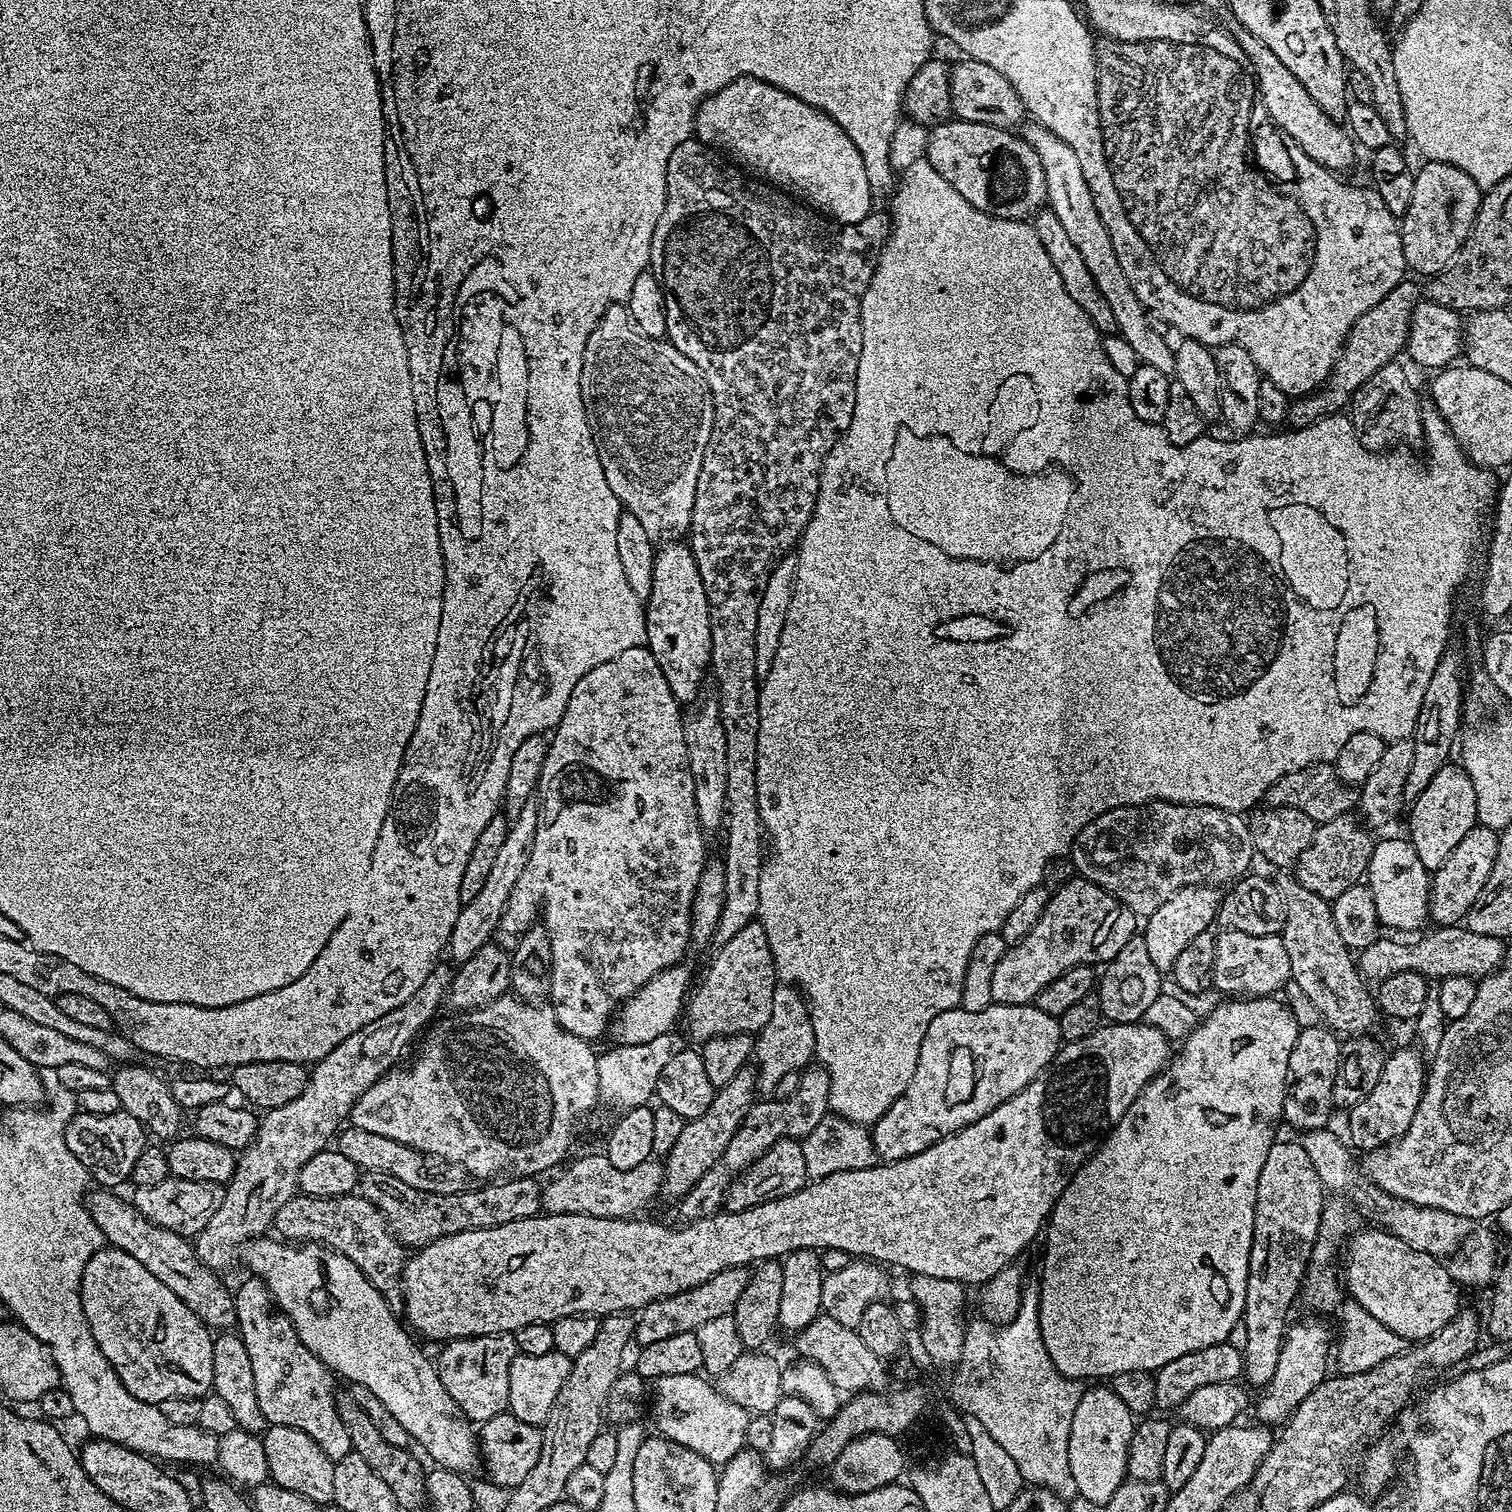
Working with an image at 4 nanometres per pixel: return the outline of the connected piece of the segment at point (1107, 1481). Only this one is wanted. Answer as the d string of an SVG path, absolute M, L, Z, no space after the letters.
M1088 1386L1080 1393L1078 1410L1074 1410L1074 1422L1070 1422L1070 1474L1074 1474L1074 1486L1080 1491L1079 1499L1102 1506L1114 1498L1114 1490L1122 1486L1128 1475L1128 1447L1136 1424L1134 1414L1114 1394L1110 1386Z

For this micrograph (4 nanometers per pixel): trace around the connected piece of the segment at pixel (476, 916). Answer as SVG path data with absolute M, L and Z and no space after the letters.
M529 802L523 808L519 818L511 821L506 841L502 842L502 847L498 850L497 861L494 862L494 867L490 870L481 893L478 894L478 898L467 901L461 907L447 947L448 954L451 954L456 960L455 963L461 964L468 961L481 946L491 941L492 933L497 933L501 916L508 904L509 896L513 892L514 884L518 882L518 877L523 870L529 866L530 855L533 854L534 838L537 836L538 816L539 807L535 803Z

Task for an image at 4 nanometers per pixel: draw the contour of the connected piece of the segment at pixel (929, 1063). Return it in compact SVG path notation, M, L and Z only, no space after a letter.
M991 1004L986 1010L966 1010L951 1008L926 1029L926 1038L922 1038L922 1050L918 1054L918 1066L910 1086L882 1114L882 1118L871 1125L872 1145L876 1148L881 1161L904 1160L907 1156L918 1154L953 1132L961 1132L966 1126L978 1122L990 1110L1002 1106L1014 1094L1023 1090L1029 1082L1039 1076L1062 1047L1060 1021L1055 1016L1038 1010L1031 1004Z

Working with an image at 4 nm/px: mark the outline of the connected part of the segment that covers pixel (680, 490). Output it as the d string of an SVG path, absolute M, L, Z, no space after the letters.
M618 303L611 304L606 309L600 321L594 326L590 338L586 338L586 346L582 354L580 385L582 386L582 402L586 406L586 414L592 427L591 436L596 440L596 449L600 455L610 490L614 490L621 505L638 518L645 537L664 536L660 538L668 538L671 537L668 536L671 532L687 533L692 523L694 494L698 486L698 470L702 470L702 458L706 454L706 446L710 442L714 422L714 402L702 370L698 370L698 366L694 366L694 362L690 362L690 358L686 358L686 354L682 354L682 350L675 348L671 340L642 334L642 330L632 321L632 315L629 314L627 307L623 303Z

